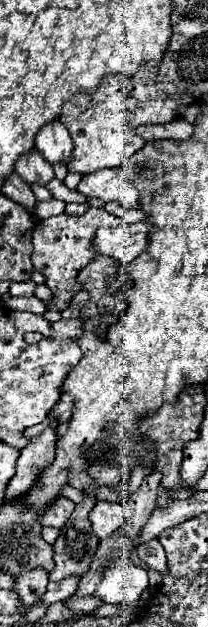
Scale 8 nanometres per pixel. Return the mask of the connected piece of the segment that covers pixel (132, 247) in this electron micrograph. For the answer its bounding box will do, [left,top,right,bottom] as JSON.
[95,222,149,268]

